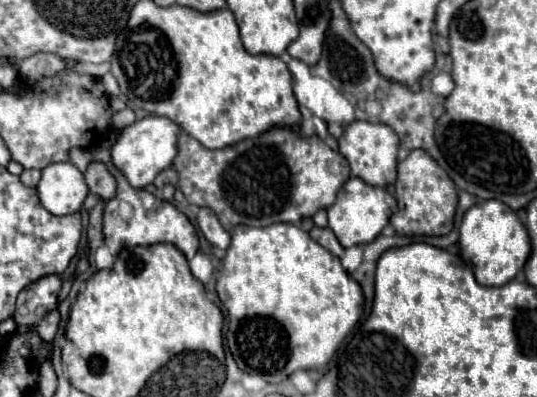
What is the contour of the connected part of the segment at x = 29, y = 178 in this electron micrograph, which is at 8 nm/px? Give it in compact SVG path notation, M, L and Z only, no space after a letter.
M25 169L25 171L21 173L21 181L23 181L23 185L27 185L27 187L37 187L39 179L41 179L41 171L39 171L39 169Z

